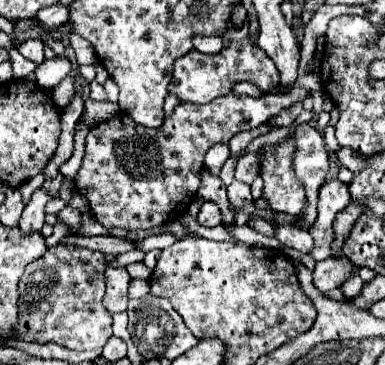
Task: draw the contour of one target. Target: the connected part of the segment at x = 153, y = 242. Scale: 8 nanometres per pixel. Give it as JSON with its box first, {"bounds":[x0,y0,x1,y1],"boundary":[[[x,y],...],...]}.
{"bounds":[134,234,176,252],"boundary":[[[158,234],[158,236],[148,236],[144,240],[134,240],[134,248],[142,250],[142,252],[150,252],[150,250],[168,248],[174,242],[176,242],[176,238],[172,234]]]}

